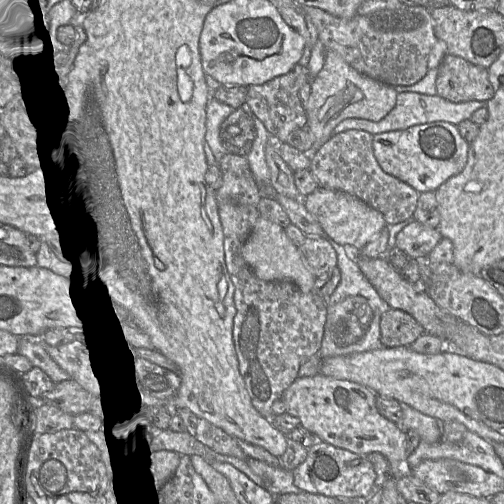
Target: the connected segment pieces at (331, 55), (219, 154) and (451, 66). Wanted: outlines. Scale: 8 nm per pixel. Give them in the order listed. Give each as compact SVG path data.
M326 50L324 65L320 72L310 80L310 84L311 94L306 105L306 112L307 128L314 136L311 153L315 153L334 135L334 128L344 119L382 120L395 107L398 95L393 86L359 73L332 50Z
M212 98L208 101L206 107L206 134L205 141L210 146L216 164L219 165L220 160L224 155L228 153L222 144L220 138L220 127L223 121L234 111L235 109L225 103Z
M450 54L438 67L435 85L438 96L454 103L488 101L495 94L488 69Z

